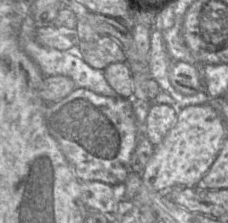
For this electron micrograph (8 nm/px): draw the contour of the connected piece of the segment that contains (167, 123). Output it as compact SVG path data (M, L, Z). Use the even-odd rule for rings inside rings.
M151 102L142 133L154 146L159 145L163 141L174 125L180 109L182 108L167 104L153 104Z

